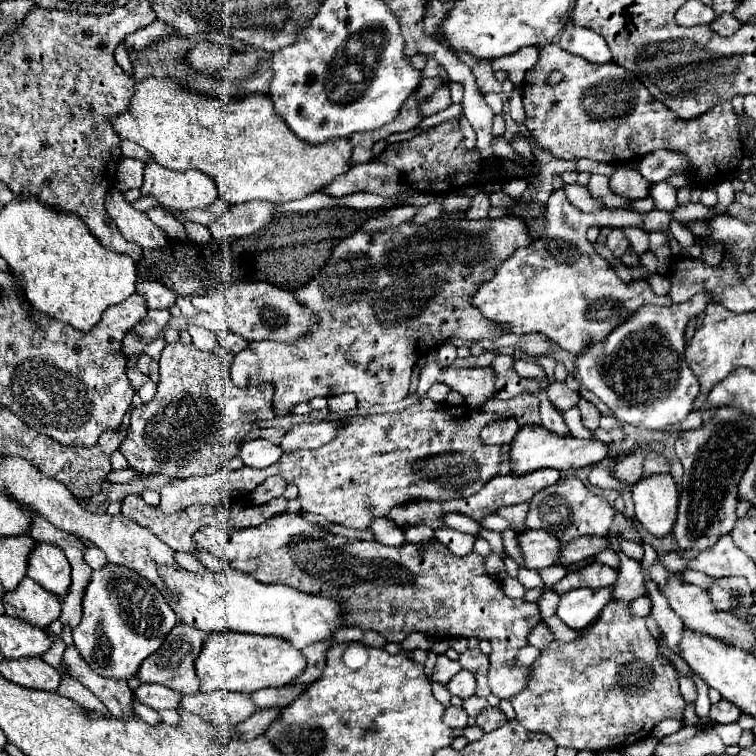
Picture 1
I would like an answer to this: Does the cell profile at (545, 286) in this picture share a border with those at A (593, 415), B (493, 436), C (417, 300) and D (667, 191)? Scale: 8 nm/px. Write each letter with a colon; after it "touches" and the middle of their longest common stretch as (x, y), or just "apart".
A: apart
B: apart
C: touches (487, 281)
D: touches (666, 210)

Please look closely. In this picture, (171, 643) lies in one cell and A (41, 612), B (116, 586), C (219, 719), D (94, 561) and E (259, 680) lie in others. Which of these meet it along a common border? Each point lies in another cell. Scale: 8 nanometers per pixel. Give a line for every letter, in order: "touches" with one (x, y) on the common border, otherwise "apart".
A: apart
B: touches (157, 649)
C: touches (189, 694)
D: apart
E: touches (194, 662)

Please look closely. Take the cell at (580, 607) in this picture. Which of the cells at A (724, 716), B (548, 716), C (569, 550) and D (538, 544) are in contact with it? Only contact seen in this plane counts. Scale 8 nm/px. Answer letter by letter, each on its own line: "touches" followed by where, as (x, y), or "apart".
A: apart
B: touches (600, 612)
C: apart
D: apart

